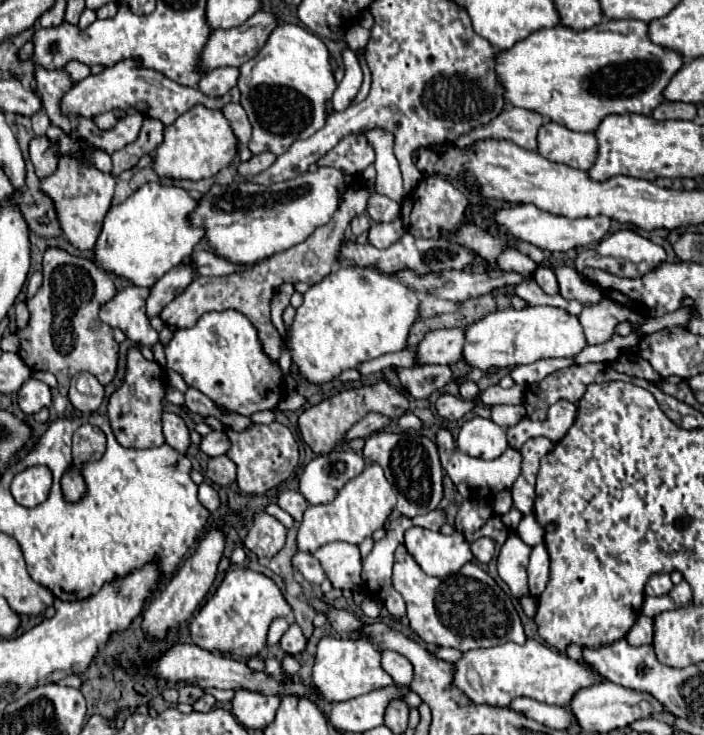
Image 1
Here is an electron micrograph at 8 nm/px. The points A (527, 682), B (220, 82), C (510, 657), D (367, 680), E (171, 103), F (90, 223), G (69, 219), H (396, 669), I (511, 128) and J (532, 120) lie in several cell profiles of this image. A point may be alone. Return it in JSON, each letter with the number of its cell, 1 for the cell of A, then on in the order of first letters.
{"A":1,"B":2,"C":1,"D":3,"E":4,"F":5,"G":5,"H":6,"I":7,"J":7}

